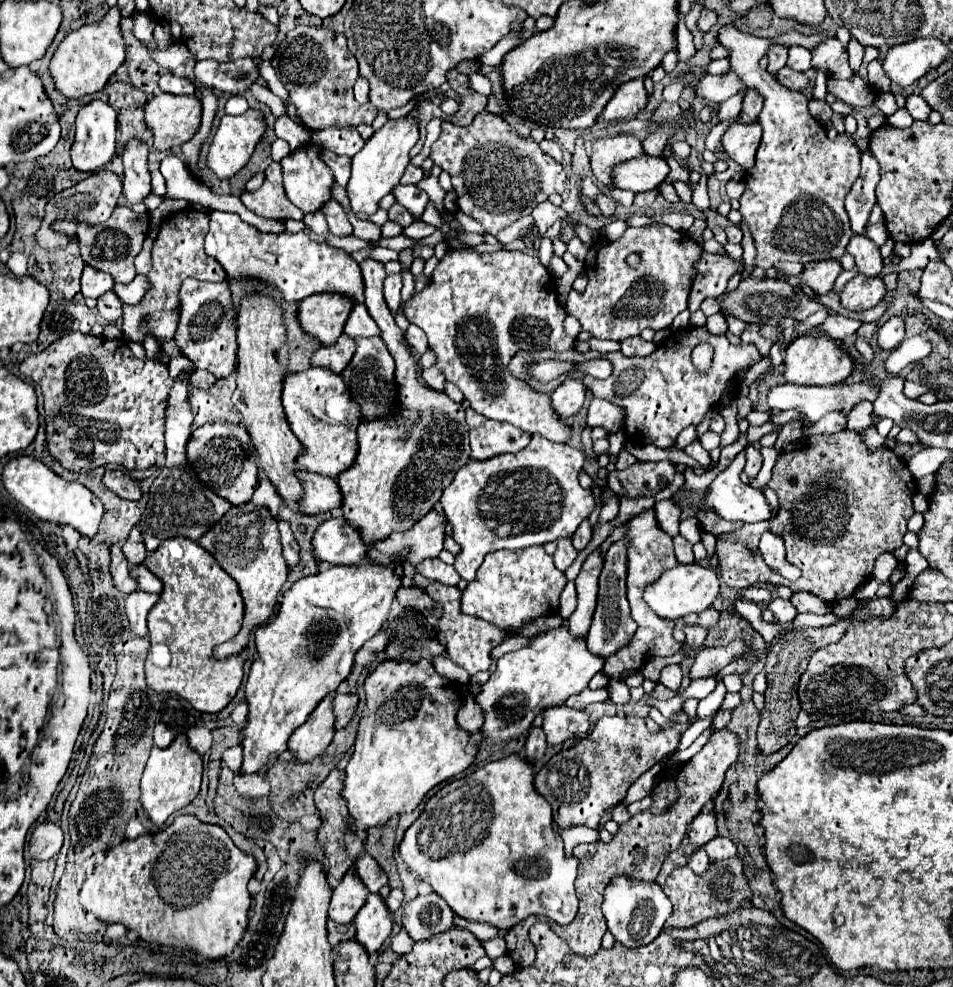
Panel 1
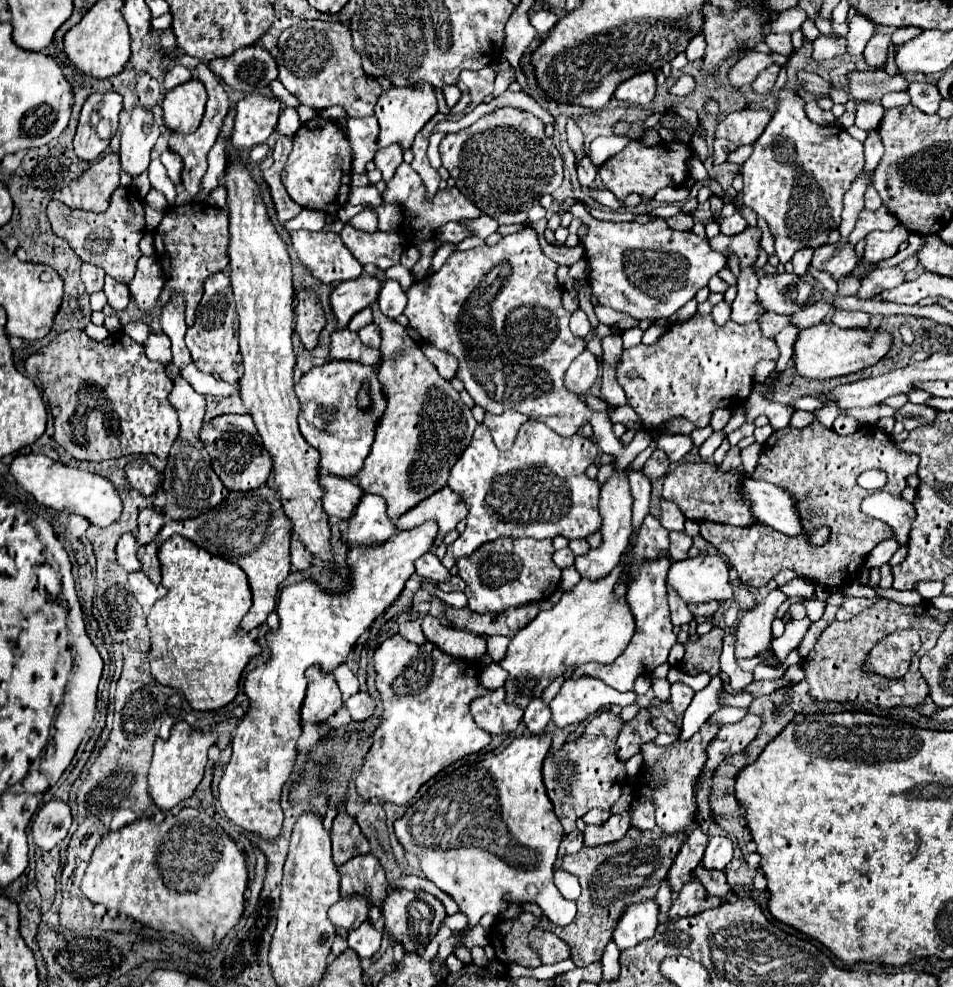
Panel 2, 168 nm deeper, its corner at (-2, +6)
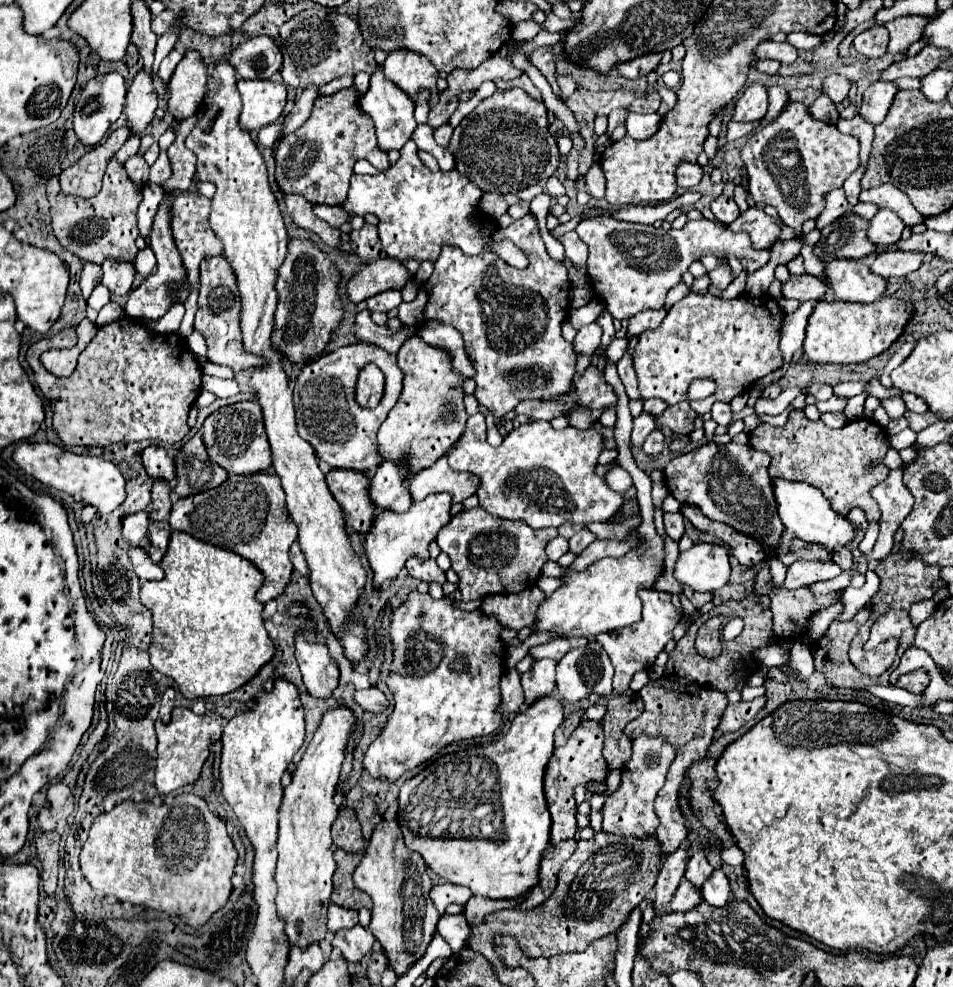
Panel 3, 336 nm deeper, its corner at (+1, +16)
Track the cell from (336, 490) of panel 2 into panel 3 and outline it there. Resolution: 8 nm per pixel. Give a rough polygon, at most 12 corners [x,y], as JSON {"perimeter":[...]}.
{"perimeter":[[330,470],[326,482],[342,506],[346,526],[368,532],[374,508],[368,478]]}

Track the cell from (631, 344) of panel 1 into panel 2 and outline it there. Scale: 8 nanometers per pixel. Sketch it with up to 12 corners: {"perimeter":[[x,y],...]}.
{"perimeter":[[639,328],[625,330],[623,346],[641,344],[643,332]]}

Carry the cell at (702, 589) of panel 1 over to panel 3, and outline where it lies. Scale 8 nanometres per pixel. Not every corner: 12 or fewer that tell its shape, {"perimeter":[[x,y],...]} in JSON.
{"perimeter":[[694,544],[680,552],[674,578],[696,592],[728,582],[728,550]]}

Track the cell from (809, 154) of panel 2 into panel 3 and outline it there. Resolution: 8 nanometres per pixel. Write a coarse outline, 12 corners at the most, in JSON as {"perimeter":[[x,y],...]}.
{"perimeter":[[790,102],[742,148],[748,192],[800,236],[860,142]]}

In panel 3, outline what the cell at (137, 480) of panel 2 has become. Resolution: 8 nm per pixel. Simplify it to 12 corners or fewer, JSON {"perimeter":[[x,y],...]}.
{"perimeter":[[160,446],[142,452],[142,466],[150,478],[172,482],[176,468]]}

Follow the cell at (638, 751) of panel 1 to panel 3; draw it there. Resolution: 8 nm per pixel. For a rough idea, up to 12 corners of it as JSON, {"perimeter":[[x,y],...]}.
{"perimeter":[[582,720],[544,774],[552,842],[574,838],[574,788],[604,782],[600,720]]}

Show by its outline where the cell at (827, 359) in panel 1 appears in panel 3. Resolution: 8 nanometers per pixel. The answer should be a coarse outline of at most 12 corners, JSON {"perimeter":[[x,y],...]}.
{"perimeter":[[820,300],[808,318],[810,362],[856,364],[904,330],[910,304]]}

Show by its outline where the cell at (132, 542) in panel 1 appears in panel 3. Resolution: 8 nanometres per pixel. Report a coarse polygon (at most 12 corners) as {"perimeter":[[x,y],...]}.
{"perimeter":[[156,480],[152,486],[150,522],[168,518],[170,486]]}

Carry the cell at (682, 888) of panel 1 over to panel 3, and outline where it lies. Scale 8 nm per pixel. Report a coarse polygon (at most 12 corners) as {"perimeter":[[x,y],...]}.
{"perimeter":[[690,880],[678,886],[670,910],[684,912],[702,902]]}

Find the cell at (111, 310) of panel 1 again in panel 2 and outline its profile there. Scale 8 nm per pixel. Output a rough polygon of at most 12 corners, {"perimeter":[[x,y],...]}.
{"perimeter":[[107,276],[103,292],[115,312],[127,308],[129,286]]}

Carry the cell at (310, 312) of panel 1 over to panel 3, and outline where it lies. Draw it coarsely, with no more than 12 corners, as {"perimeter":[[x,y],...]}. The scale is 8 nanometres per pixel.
{"perimeter":[[392,258],[364,264],[348,280],[346,298],[358,304],[410,274]]}

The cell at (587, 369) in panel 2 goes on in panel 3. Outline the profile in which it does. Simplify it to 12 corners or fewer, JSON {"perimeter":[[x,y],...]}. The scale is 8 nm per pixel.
{"perimeter":[[596,322],[580,328],[574,338],[578,356],[594,356],[602,328]]}

